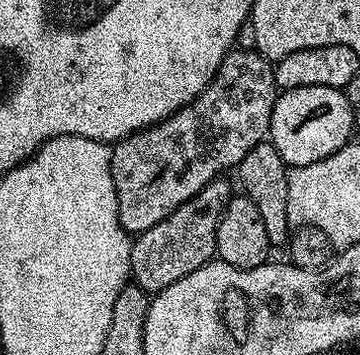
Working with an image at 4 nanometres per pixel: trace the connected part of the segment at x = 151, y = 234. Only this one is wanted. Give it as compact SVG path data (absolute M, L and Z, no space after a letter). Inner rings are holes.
M220 176L209 184L205 184L205 188L201 192L197 192L197 196L185 200L185 204L181 204L173 213L165 216L165 220L153 224L153 228L149 228L132 241L131 278L134 285L140 286L148 296L159 294L165 288L169 288L169 284L177 284L177 280L181 280L181 276L189 276L189 272L197 272L197 268L201 268L206 262L210 262L216 257L217 228L223 210L233 197L233 191L231 191L230 184L226 182L227 180L226 177Z

